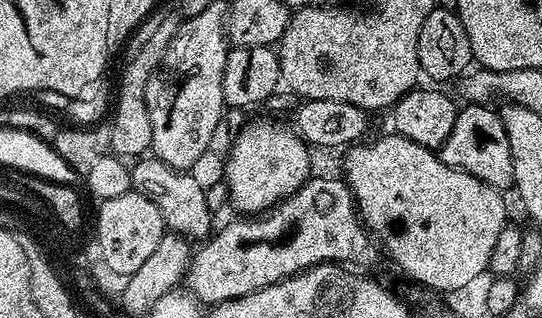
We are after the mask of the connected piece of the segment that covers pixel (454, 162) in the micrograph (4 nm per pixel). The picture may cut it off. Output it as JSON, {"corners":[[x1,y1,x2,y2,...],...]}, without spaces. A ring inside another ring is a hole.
{"corners":[[465,103,456,113,454,130,440,149,438,155,446,166,460,168,474,178,501,190,514,184,514,162,510,158,510,142,506,138,506,126,495,107,487,104]]}

